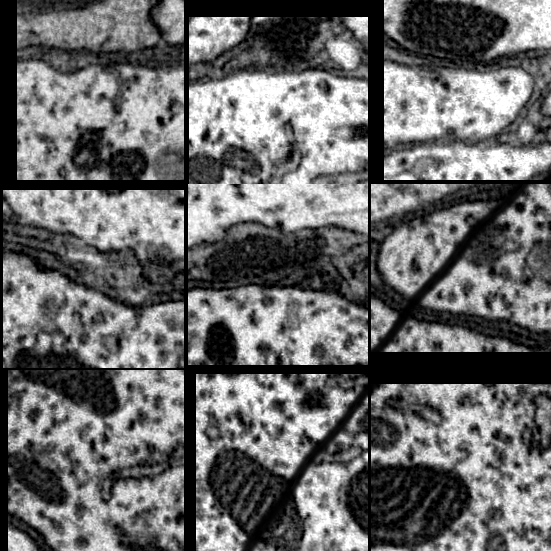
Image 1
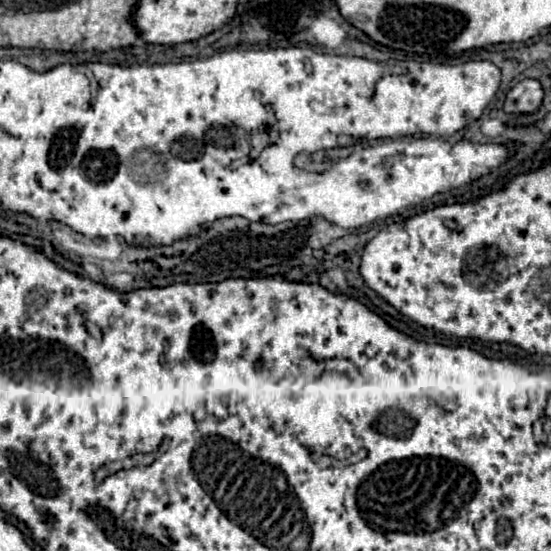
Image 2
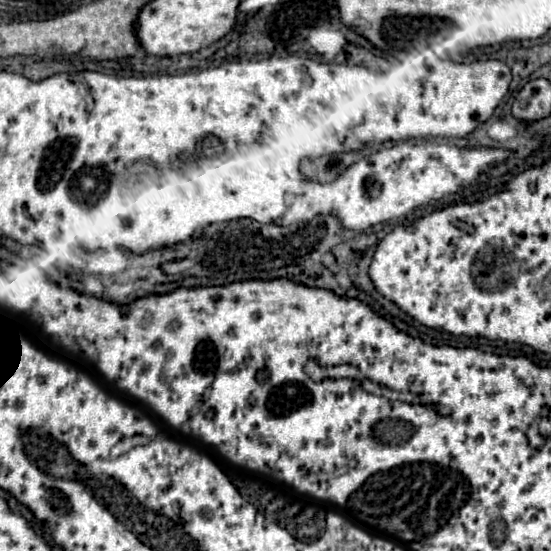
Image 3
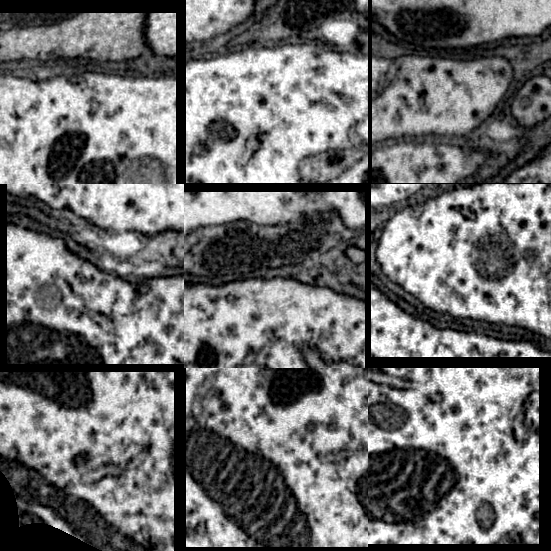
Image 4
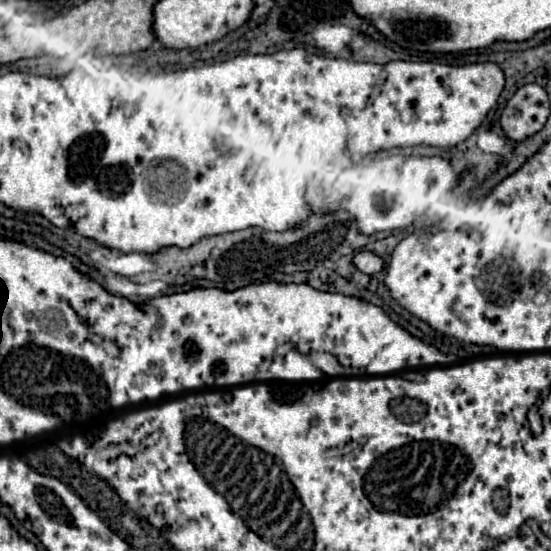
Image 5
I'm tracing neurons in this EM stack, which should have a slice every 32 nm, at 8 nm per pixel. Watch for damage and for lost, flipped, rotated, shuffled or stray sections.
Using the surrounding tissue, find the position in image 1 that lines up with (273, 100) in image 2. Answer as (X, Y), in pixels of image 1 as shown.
(292, 122)

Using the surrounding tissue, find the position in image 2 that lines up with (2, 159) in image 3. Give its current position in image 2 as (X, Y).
(13, 139)

